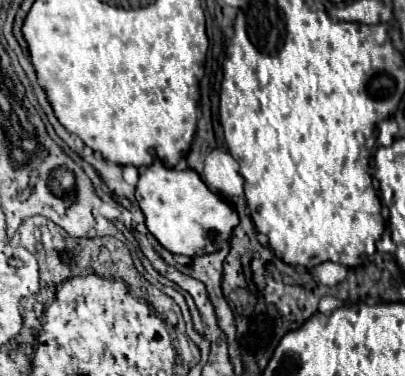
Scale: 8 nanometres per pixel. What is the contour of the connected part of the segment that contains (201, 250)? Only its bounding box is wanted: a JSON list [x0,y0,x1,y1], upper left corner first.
[136,162,238,256]

